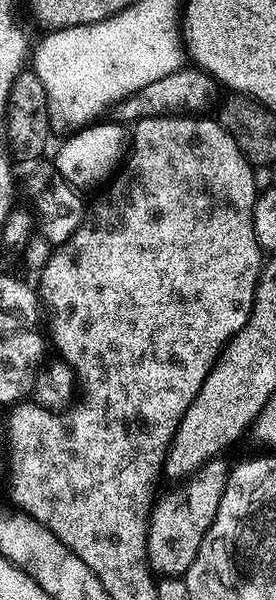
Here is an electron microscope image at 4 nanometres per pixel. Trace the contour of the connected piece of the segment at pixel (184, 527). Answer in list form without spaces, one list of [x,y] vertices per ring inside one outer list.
[[[224,459],[208,461],[183,483],[177,484],[180,485],[177,489],[170,490],[161,501],[159,498],[153,504],[148,519],[148,566],[151,567],[153,574],[166,578],[179,577],[187,573],[190,563],[194,563],[198,555],[198,547],[202,547],[202,539],[206,539],[206,531],[210,531],[210,523],[214,523],[218,515],[218,503],[228,482],[229,468],[229,462],[224,462]]]

